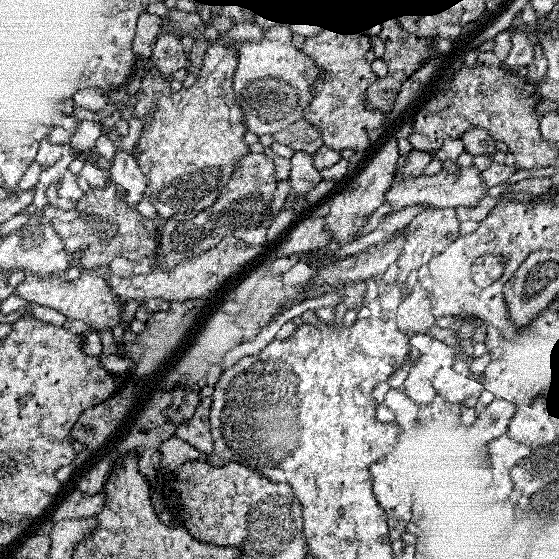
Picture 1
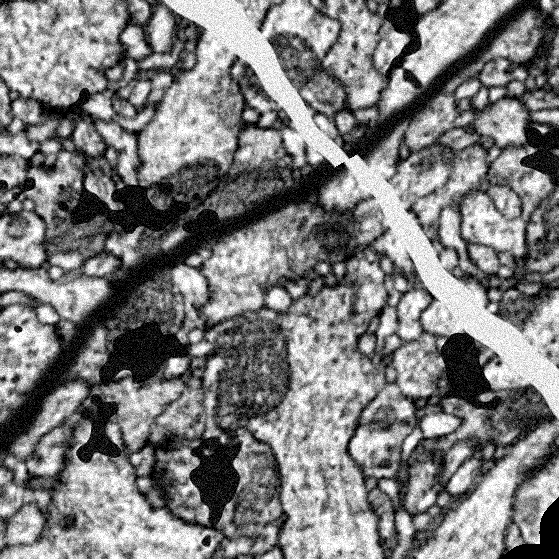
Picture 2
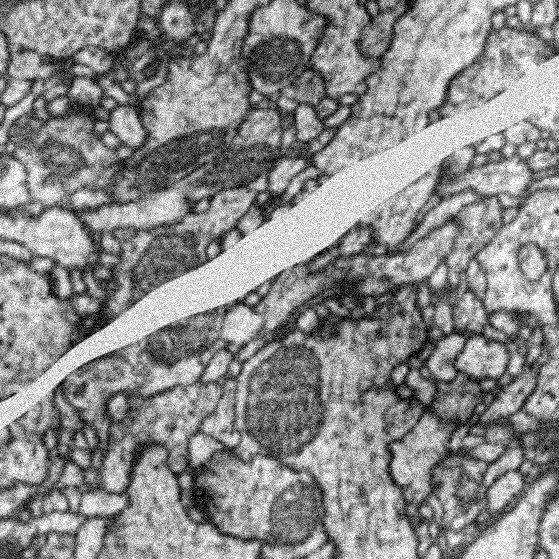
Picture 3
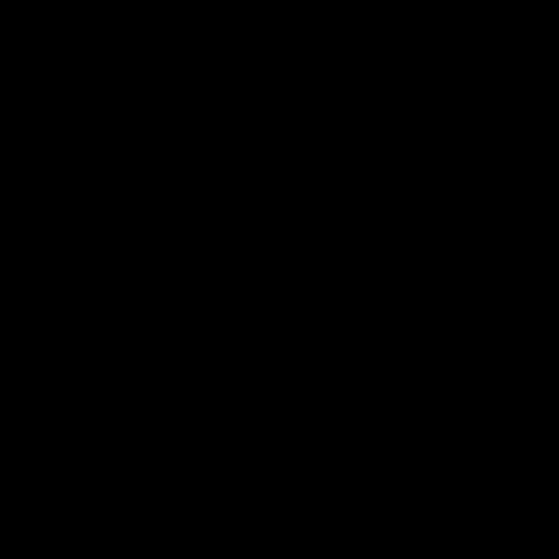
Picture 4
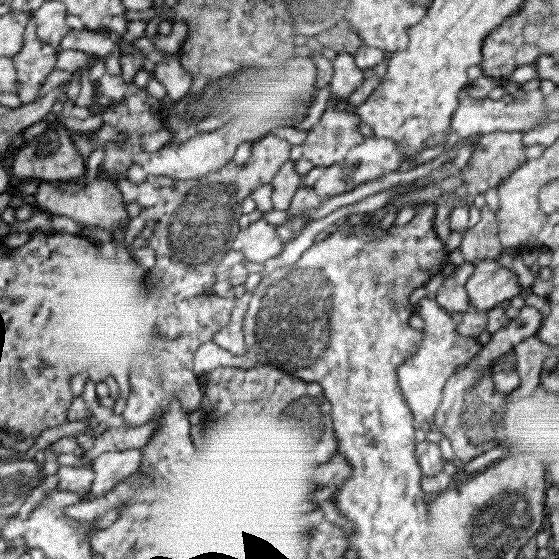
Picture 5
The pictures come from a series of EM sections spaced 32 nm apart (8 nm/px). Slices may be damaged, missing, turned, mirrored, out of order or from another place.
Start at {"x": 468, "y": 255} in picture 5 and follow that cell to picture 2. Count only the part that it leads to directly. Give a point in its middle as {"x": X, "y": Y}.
{"x": 448, "y": 261}

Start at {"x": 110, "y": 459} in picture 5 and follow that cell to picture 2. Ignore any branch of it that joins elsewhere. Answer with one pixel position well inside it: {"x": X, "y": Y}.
{"x": 24, "y": 529}

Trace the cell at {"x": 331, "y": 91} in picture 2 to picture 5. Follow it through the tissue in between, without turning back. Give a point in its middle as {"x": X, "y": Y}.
{"x": 342, "y": 39}

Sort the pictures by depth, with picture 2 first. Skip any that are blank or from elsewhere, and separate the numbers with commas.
2, 3, 1, 5

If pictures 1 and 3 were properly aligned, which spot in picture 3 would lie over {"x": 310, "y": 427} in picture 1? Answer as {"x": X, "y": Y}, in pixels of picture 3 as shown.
{"x": 330, "y": 410}

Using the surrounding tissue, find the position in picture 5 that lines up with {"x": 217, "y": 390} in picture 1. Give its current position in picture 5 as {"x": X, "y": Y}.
{"x": 253, "y": 296}

